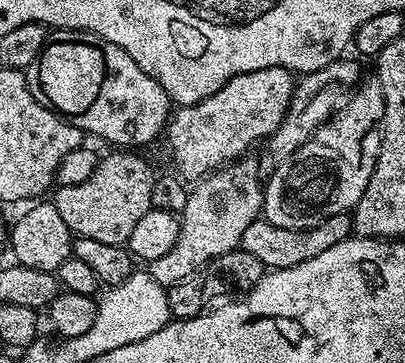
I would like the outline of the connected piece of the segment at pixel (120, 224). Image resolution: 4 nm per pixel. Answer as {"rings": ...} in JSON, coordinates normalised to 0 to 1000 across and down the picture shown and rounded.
{"rings":[[[272,416],[244,441],[237,471],[195,510],[143,510],[128,532],[128,562],[168,614],[183,653],[240,658],[247,669],[309,678],[336,614],[375,573],[375,515],[385,477],[331,416]]]}

